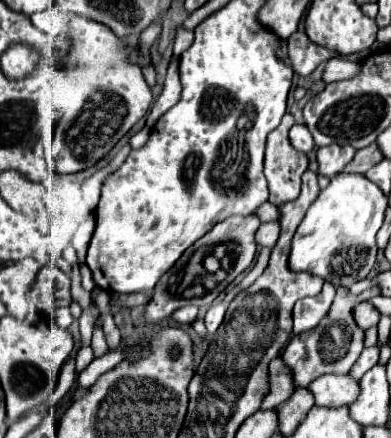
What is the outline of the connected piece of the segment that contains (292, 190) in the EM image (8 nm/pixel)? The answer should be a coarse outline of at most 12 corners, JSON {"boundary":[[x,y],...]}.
{"boundary":[[285,113],[267,137],[269,201],[297,199],[309,157],[289,143],[295,117]]}

